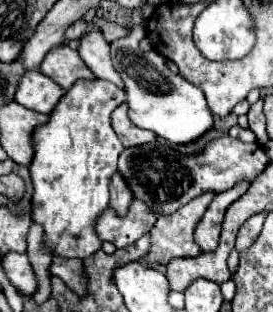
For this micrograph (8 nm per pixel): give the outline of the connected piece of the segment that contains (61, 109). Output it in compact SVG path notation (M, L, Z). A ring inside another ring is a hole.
M81 80L75 82L63 98L57 102L49 120L33 130L33 160L29 164L33 198L31 198L31 222L43 226L43 246L51 256L65 260L87 258L101 250L101 238L97 236L95 224L97 218L109 208L109 178L117 170L117 158L125 150L115 130L111 128L111 112L125 102L125 92L119 86L113 86L107 80Z

